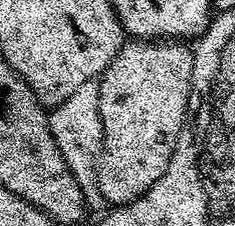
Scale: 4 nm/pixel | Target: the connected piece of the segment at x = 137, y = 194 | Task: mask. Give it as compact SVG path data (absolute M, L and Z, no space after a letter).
M125 41L122 49L106 65L98 80L98 109L104 126L100 158L96 161L96 180L105 204L123 205L141 199L162 173L168 171L170 157L188 118L188 98L192 92L194 73L193 48L184 41Z

